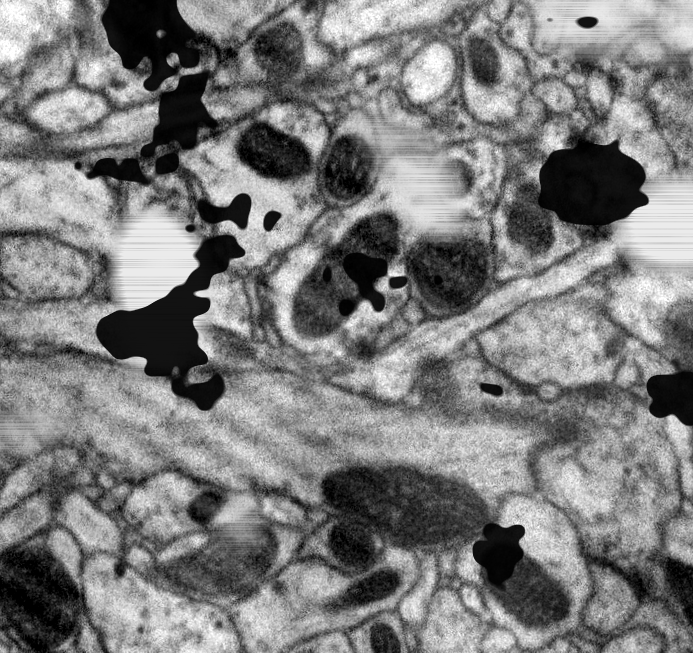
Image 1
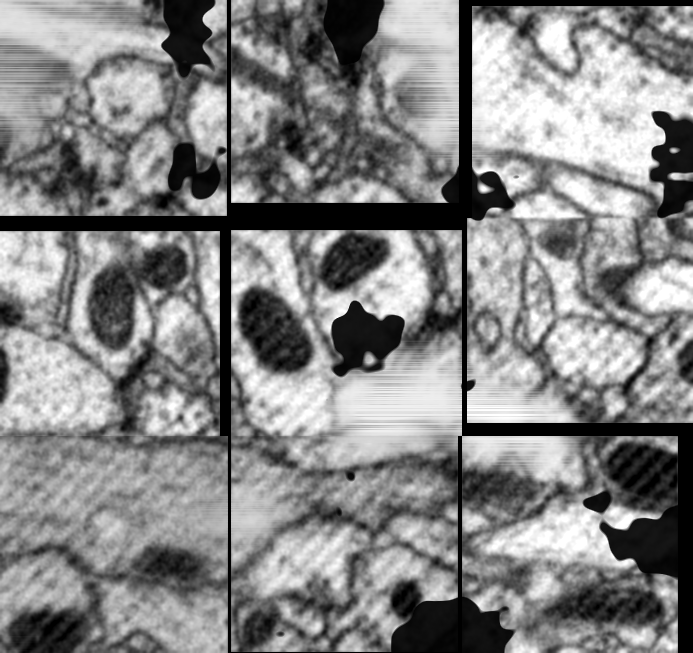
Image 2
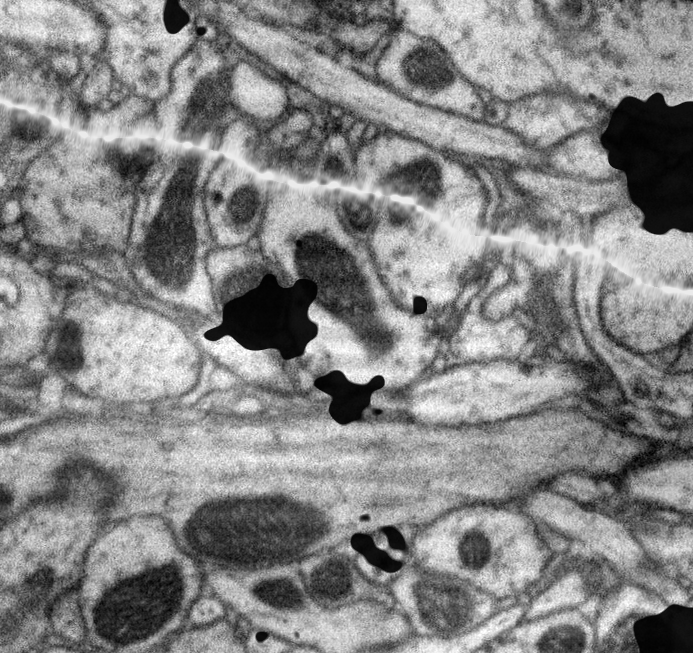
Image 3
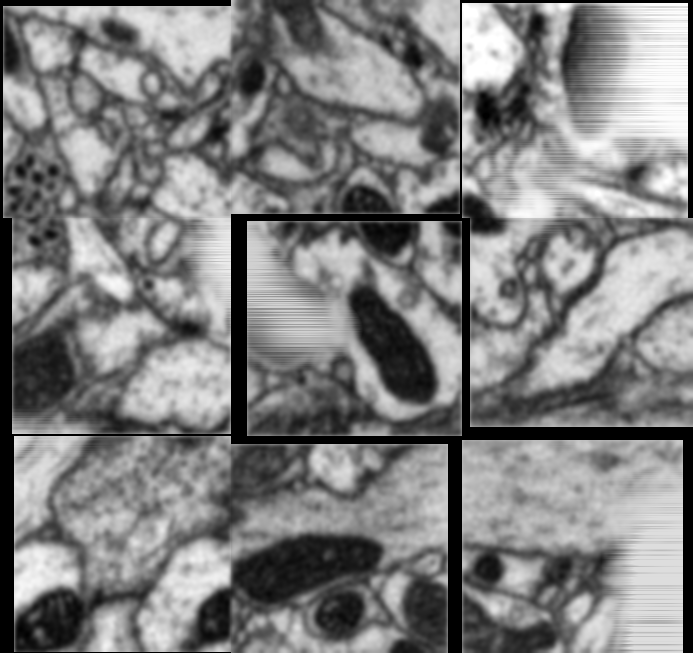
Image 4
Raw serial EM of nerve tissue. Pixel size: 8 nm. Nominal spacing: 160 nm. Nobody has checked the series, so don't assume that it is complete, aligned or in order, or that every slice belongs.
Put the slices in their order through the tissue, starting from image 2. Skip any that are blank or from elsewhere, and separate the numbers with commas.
2, 3, 1, 4

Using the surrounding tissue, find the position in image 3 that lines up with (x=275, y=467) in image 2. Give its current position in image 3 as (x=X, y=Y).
(x=336, y=432)

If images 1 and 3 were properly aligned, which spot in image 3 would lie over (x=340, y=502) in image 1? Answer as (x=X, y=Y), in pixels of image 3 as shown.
(x=342, y=529)

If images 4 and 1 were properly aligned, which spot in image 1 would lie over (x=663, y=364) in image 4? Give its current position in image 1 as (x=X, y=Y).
(x=61, y=300)

